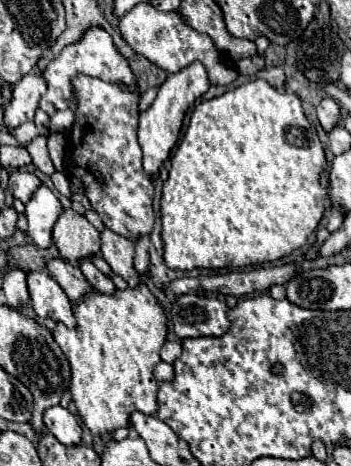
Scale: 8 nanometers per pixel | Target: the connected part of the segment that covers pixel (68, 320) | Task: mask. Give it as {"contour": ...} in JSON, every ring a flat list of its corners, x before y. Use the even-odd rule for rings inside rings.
{"contour":[[29,271,27,287,33,301,33,309,41,319,51,317,53,321,61,321,67,327,75,327,73,305,51,275,47,275,45,271]]}

